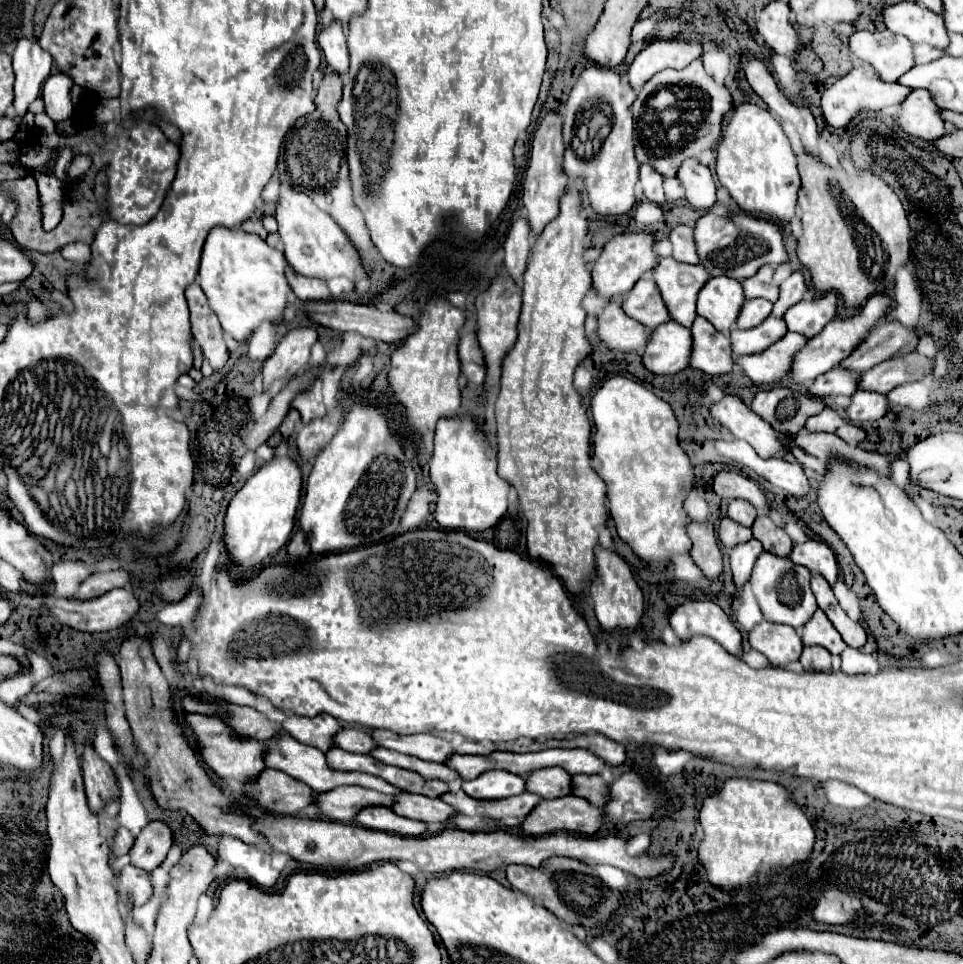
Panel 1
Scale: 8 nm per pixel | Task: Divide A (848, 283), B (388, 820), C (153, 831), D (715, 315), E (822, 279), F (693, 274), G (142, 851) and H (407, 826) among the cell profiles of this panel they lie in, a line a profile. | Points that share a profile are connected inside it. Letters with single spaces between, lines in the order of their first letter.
A E
B H
C G
D
F

